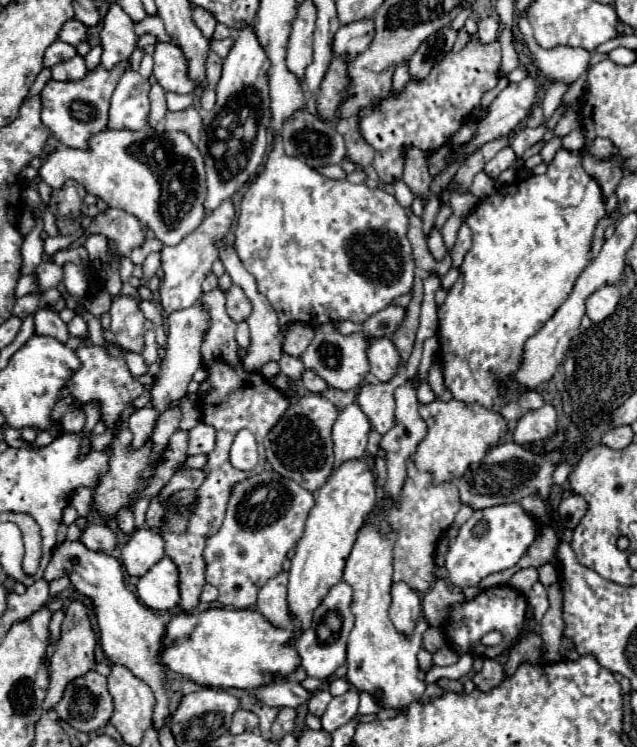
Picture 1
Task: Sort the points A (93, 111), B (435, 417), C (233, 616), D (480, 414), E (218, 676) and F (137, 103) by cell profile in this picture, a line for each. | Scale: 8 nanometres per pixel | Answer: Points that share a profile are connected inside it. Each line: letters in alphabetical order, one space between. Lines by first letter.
A
B D
C E
F

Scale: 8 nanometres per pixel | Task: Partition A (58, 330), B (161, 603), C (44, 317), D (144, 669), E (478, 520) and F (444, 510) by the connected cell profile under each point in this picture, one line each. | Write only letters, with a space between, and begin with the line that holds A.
A C
B
D
E
F

